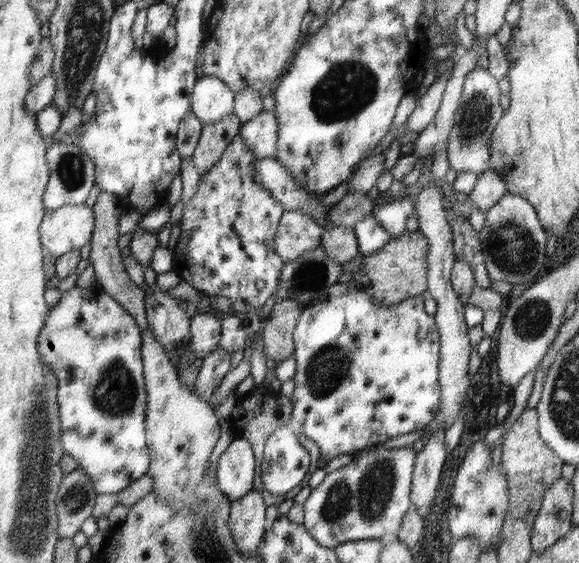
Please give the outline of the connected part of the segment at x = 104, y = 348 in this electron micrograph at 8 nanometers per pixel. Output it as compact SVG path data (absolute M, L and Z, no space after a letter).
M77 285L60 294L54 309L49 308L44 329L38 336L38 354L59 378L60 416L64 452L76 459L87 473L98 494L114 494L138 480L150 467L151 457L146 431L147 389L143 376L143 338L134 318L115 298L96 285L82 289Z

